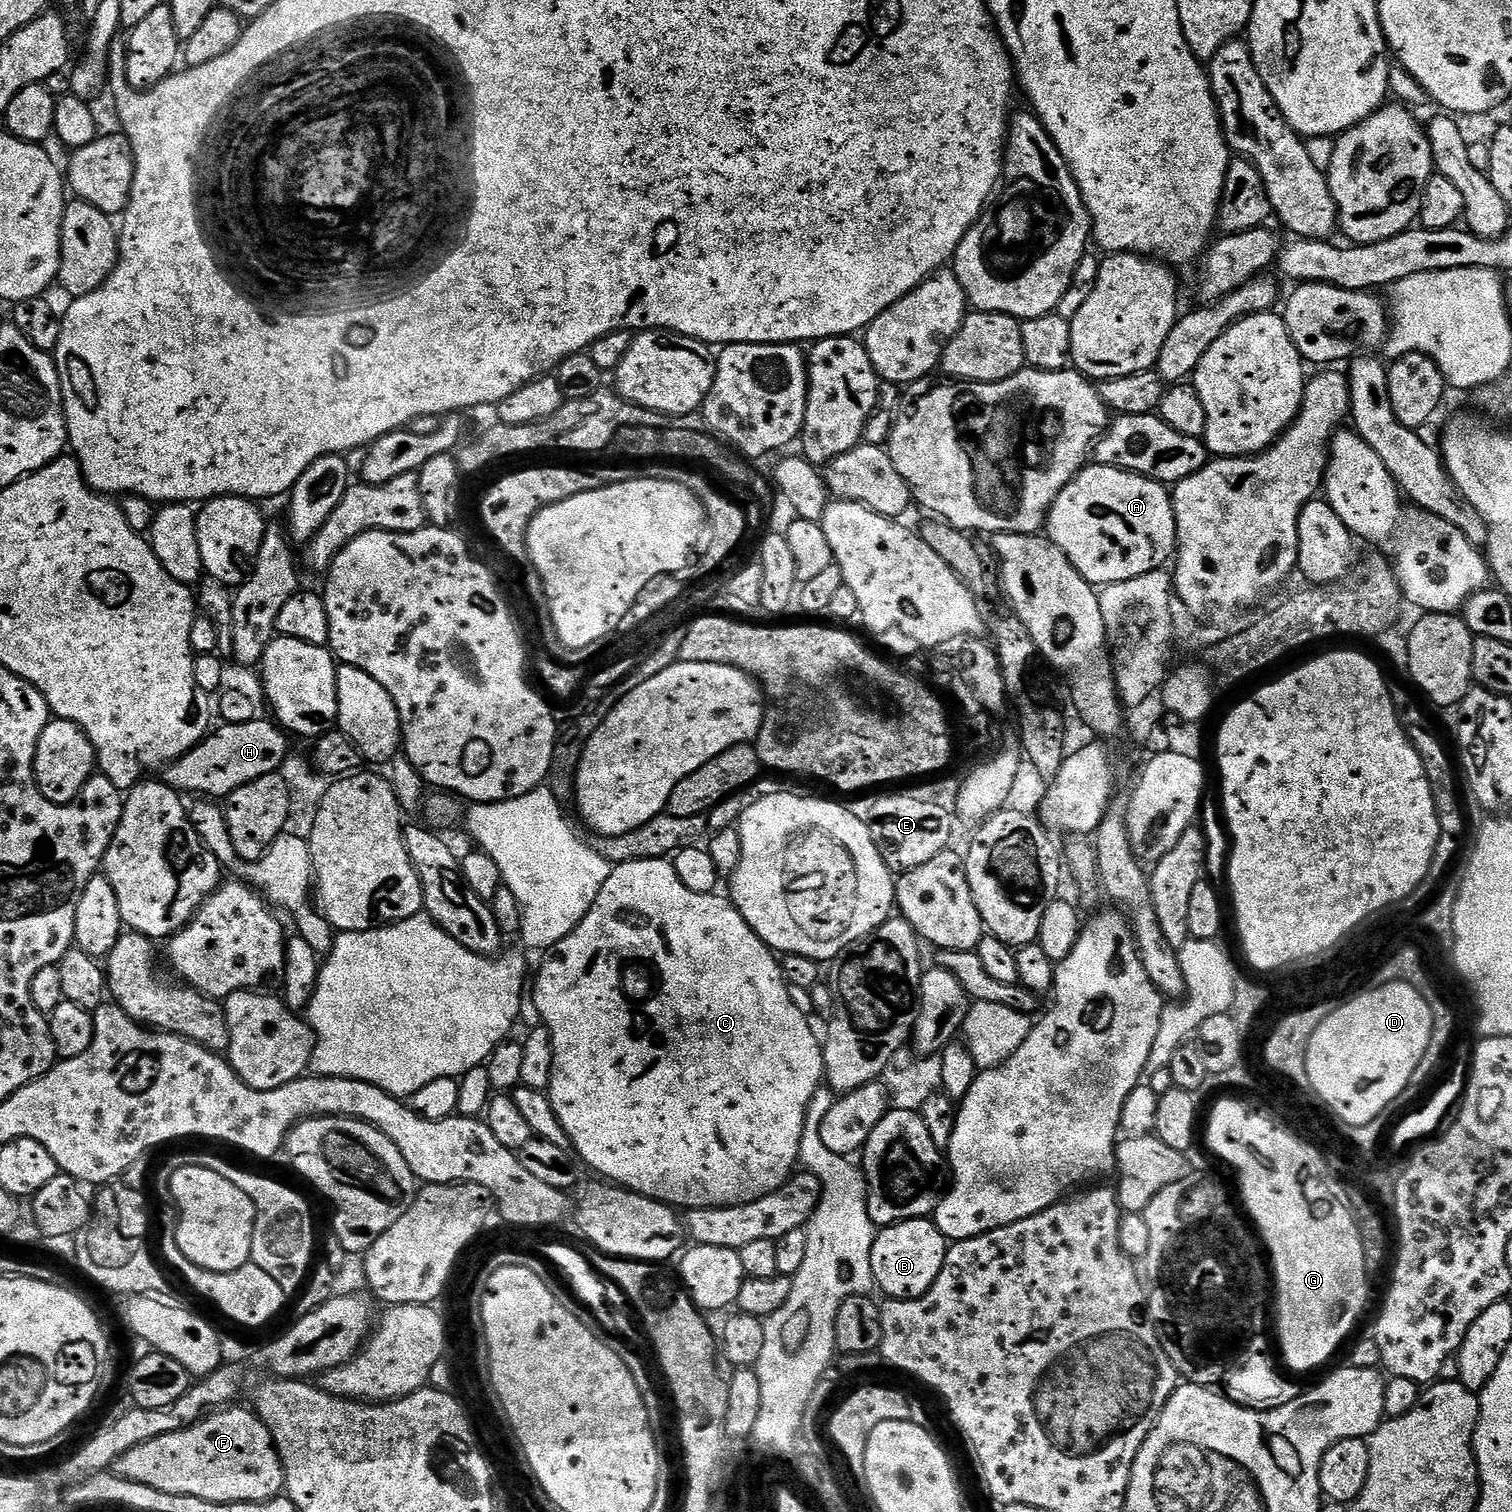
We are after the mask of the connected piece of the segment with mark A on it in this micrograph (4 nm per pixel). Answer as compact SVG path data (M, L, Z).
M1092 462L1058 494L1052 509L1048 511L1046 535L1058 546L1058 550L1062 550L1062 554L1066 554L1074 570L1078 570L1078 574L1082 574L1082 578L1089 580L1093 586L1126 582L1150 571L1163 569L1173 559L1176 519L1172 498L1169 489L1156 480Z

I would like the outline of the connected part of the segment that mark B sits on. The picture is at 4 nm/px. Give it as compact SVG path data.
M928 1218L923 1220L903 1220L897 1224L881 1227L874 1238L874 1246L870 1250L870 1270L872 1282L877 1289L881 1288L883 1294L890 1300L913 1300L922 1298L930 1286L934 1286L934 1278L942 1274L942 1266L946 1262L946 1254L950 1242L938 1230L938 1226Z

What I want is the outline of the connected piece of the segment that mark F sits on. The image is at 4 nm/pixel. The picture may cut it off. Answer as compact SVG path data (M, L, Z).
M236 1407L221 1408L219 1412L213 1412L211 1416L199 1420L186 1430L178 1430L174 1434L166 1434L150 1442L142 1442L142 1446L134 1446L134 1450L130 1450L121 1460L116 1461L116 1475L134 1482L142 1482L142 1486L154 1486L154 1490L162 1490L166 1494L190 1494L190 1498L202 1498L206 1502L219 1504L276 1499L285 1491L285 1487L284 1467L274 1446L274 1438L267 1426L256 1417L255 1411L247 1407Z

